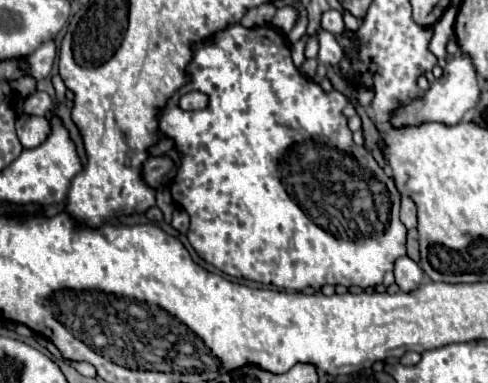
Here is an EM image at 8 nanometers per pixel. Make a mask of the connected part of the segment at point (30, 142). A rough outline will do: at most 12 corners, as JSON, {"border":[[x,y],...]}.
{"border":[[43,116],[17,118],[23,148],[35,148],[51,132]]}

